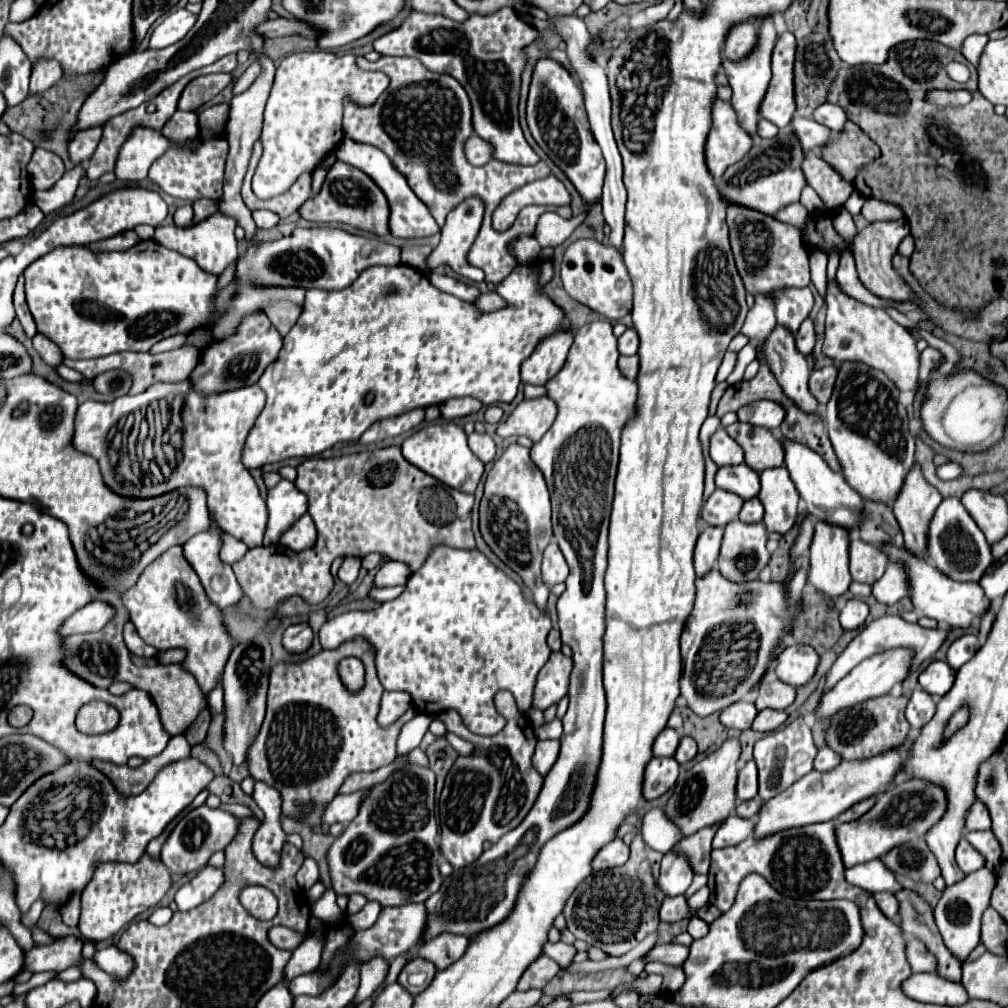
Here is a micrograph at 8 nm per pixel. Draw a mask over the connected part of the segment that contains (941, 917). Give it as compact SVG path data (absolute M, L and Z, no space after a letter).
M970 873L964 881L948 887L934 911L936 925L940 929L940 935L944 939L944 945L958 957L962 963L968 959L968 955L976 949L980 943L980 919L984 909L990 905L990 893L996 885L996 877L992 873Z

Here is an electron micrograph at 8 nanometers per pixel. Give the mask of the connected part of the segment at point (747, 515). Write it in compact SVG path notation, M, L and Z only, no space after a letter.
M752 497L752 499L744 501L742 511L740 511L738 517L740 517L740 521L744 521L744 523L758 523L758 521L762 521L762 517L764 517L764 507L762 507L760 499L758 499L758 497Z

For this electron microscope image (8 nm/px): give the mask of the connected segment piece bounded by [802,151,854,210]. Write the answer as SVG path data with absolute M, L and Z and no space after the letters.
M806 151L802 171L808 185L819 195L827 210L842 207L853 192L852 183L846 182L838 171L832 169L832 165L810 151Z

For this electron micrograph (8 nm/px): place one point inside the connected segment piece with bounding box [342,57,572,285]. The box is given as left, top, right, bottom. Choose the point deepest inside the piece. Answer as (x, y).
(421, 122)

